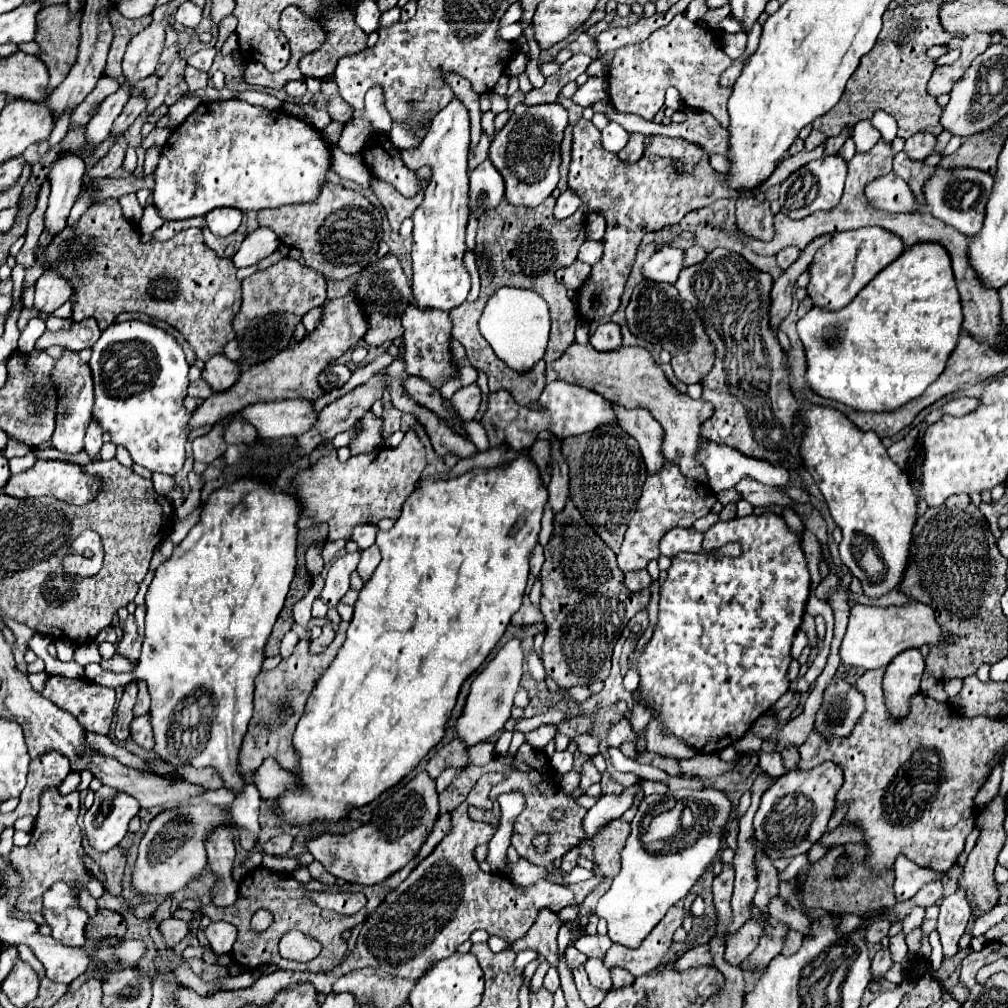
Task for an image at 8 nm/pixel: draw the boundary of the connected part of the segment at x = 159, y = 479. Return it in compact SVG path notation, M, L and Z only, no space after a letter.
M154 474L152 482L154 482L154 490L158 494L168 494L172 490L172 486L174 486L174 478L166 476L166 474Z

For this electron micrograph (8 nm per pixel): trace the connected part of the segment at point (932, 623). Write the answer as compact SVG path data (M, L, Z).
M908 604L908 606L852 606L850 608L850 622L846 636L842 640L840 658L848 666L862 666L870 668L886 668L894 656L908 648L922 648L922 646L940 646L946 642L944 630L938 626L934 618L934 610L926 604Z

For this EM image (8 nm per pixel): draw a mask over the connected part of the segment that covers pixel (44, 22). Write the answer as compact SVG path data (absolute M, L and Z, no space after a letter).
M66 4L48 6L38 14L38 26L36 26L36 38L34 42L40 46L38 58L46 64L50 82L48 82L48 94L56 90L56 86L68 76L70 68L74 66L78 58L78 42L80 42L80 22L82 22L82 10L76 14L70 14Z

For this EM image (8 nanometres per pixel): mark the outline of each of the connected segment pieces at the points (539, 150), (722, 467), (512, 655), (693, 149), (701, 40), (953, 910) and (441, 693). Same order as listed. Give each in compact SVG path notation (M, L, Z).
M518 104L508 124L496 132L490 144L490 160L506 182L506 200L518 206L542 204L558 184L560 142L568 126L568 112L560 104Z
M704 442L696 456L710 476L712 492L734 488L736 482L744 478L752 478L766 486L788 484L788 470L784 470L782 466L774 466L766 460L748 458L730 446L718 446L716 442Z
M512 638L498 654L496 658L476 676L470 688L470 696L466 700L464 712L456 722L458 738L464 740L468 746L474 746L478 742L488 740L496 732L502 730L506 720L510 718L510 708L514 704L514 696L518 692L518 682L522 678L522 660L524 652L518 638Z
M580 118L572 130L568 188L580 194L582 202L586 202L590 210L598 210L606 218L602 260L592 266L590 278L578 290L578 310L584 320L596 320L604 314L610 316L616 312L644 232L656 232L678 224L688 212L708 206L720 198L742 196L742 192L728 190L726 176L710 166L708 154L700 146L680 138L652 136L652 144L644 150L644 156L638 162L628 164L620 162L616 154L602 148L600 130L584 118Z
M684 14L672 18L672 22L656 30L642 44L624 46L616 52L610 64L610 100L618 112L638 114L644 120L654 120L654 114L664 106L664 92L668 86L678 88L686 106L702 112L710 112L722 126L728 126L726 102L732 88L720 88L720 74L732 64L714 38L714 32L702 24L690 22Z
M958 888L952 896L940 904L936 932L944 946L944 958L952 958L958 952L958 938L964 934L970 918L970 906L964 892Z
M524 452L514 462L502 466L502 468L472 468L470 472L450 478L450 480L432 480L424 482L424 486L410 494L410 498L404 502L404 510L392 530L383 532L379 530L376 534L376 544L382 552L382 562L378 564L374 576L370 582L360 590L360 596L354 606L354 618L348 626L346 640L336 654L332 666L322 674L320 682L314 686L312 694L308 696L304 716L300 718L296 732L294 732L294 748L298 756L298 764L294 770L294 776L298 780L298 790L284 792L276 802L276 814L284 818L290 826L304 826L312 824L314 820L320 822L340 822L344 820L352 808L360 808L376 800L382 792L396 786L400 780L404 780L418 764L420 760L444 738L446 724L450 720L450 714L456 706L458 692L464 684L464 680L480 668L480 664L488 658L492 648L502 638L512 614L520 608L526 578L528 578L528 558L532 548L538 544L538 532L540 532L540 520L544 512L544 504L548 500L548 490L542 486L540 472L536 464L528 458Z

